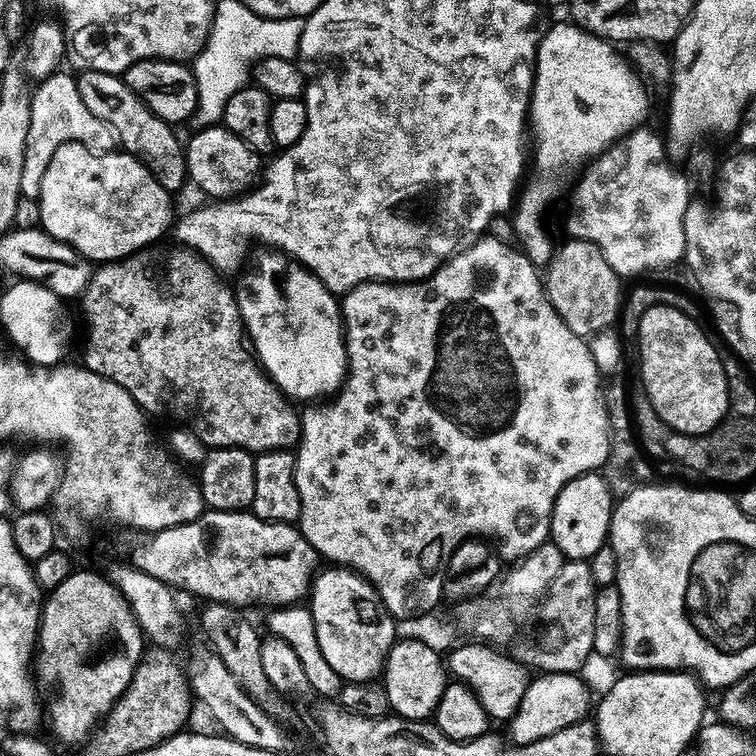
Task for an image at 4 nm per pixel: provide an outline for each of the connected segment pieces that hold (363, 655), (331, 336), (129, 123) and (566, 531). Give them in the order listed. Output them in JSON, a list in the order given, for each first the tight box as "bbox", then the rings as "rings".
[{"bbox":[310,566,398,681],"rings":[[[328,566],[323,572],[324,569],[313,579],[310,589],[318,647],[331,668],[338,670],[341,681],[376,680],[384,671],[388,651],[398,639],[397,621],[360,573],[343,566]]]},{"bbox":[235,250,348,402],"rings":[[[279,250],[262,251],[266,252],[253,254],[248,273],[241,278],[240,288],[235,289],[238,310],[244,320],[244,330],[250,347],[259,360],[260,367],[284,391],[285,396],[296,402],[312,402],[317,398],[327,397],[343,383],[348,370],[341,305],[314,273],[293,260],[288,253]]]},{"bbox":[76,70,188,193],"rings":[[[84,70],[76,76],[76,85],[90,114],[102,118],[102,122],[115,130],[119,147],[142,161],[166,191],[179,193],[179,188],[188,180],[188,163],[184,161],[185,145],[176,137],[177,129],[150,111],[142,98],[138,98],[138,94],[134,94],[134,90],[130,90],[119,75]]]},{"bbox":[551,471,614,561],"rings":[[[599,471],[587,472],[574,478],[558,494],[552,511],[551,543],[562,550],[568,560],[591,561],[592,556],[605,547],[608,527],[612,525],[614,497]]]}]

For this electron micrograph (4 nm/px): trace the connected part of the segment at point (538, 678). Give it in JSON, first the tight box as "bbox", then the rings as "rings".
{"bbox":[509,672,592,744],"rings":[[[546,672],[535,675],[528,684],[526,694],[519,703],[518,710],[509,721],[511,741],[516,744],[529,744],[538,738],[548,737],[566,726],[580,723],[592,708],[592,693],[577,673]]]}

